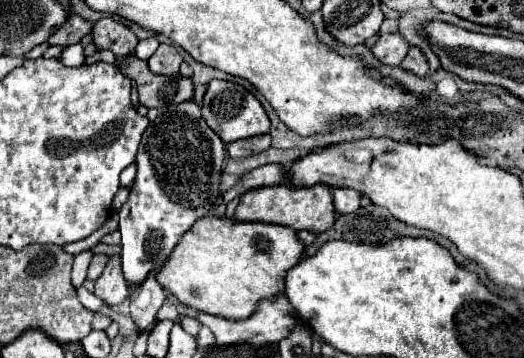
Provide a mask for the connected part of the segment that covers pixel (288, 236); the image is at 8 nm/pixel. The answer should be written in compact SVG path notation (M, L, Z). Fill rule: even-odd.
M207 216L195 222L179 240L179 246L157 274L157 282L167 286L185 306L227 320L243 320L255 314L261 300L275 298L283 292L287 270L303 254L305 244L293 228Z

